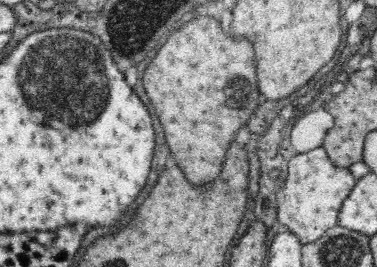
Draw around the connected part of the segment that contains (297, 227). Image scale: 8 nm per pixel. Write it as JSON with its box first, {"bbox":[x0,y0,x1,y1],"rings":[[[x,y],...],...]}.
{"bbox":[277,147,356,245],"rings":[[[322,147],[293,156],[288,162],[280,190],[277,208],[280,227],[287,228],[303,245],[318,240],[338,225],[339,212],[356,181],[350,169],[332,163],[326,149]]]}

